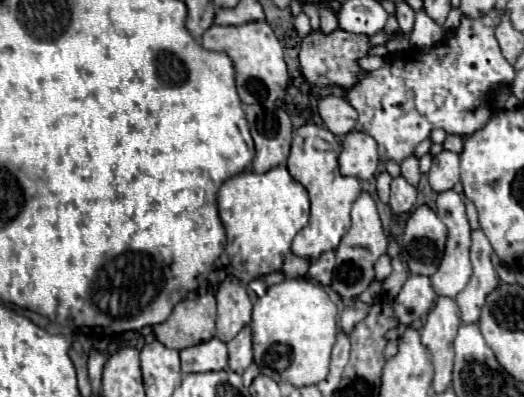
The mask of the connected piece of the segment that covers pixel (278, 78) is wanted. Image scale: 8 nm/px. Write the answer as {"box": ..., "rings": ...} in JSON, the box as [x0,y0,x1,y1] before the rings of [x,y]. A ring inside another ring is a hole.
{"box":[202,22,288,104],"rings":[[[246,22],[240,26],[210,26],[202,36],[202,46],[206,50],[224,52],[230,56],[236,68],[236,88],[240,94],[240,100],[244,104],[264,104],[264,102],[276,102],[284,96],[284,88],[288,84],[288,70],[284,62],[284,52],[274,36],[272,28],[262,22]]]}

